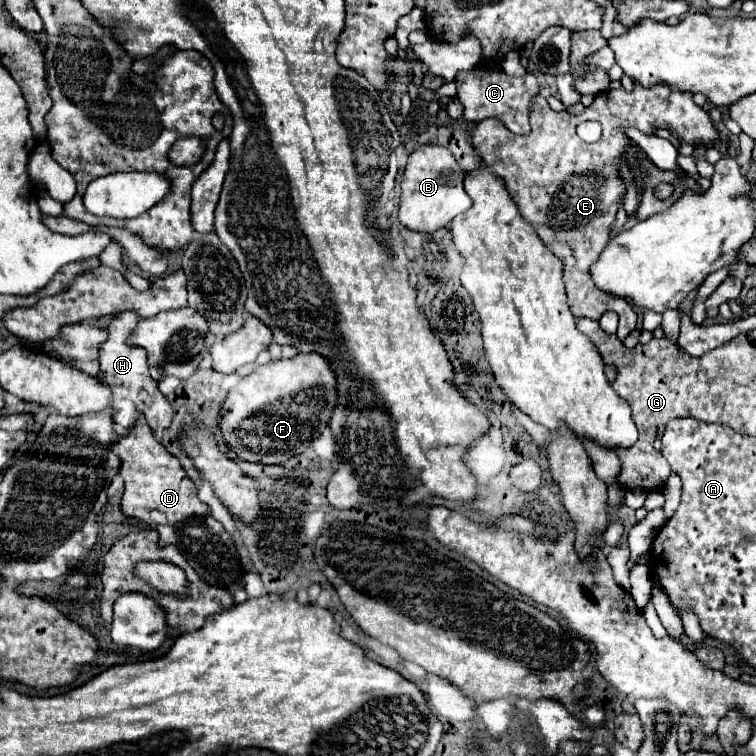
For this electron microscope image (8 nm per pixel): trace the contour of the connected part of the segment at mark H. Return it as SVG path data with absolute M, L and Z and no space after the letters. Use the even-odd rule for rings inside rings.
M124 311L124 313L114 315L110 319L110 323L106 327L108 339L100 347L100 375L98 375L98 383L112 391L112 397L114 397L114 403L112 403L114 421L122 429L132 427L134 419L138 417L138 413L144 413L148 425L154 431L160 431L160 429L166 429L170 425L170 421L172 421L172 407L166 401L166 397L158 391L158 383L150 375L146 351L142 347L128 345L128 339L130 339L130 335L134 335L136 325L138 325L138 315L134 311Z

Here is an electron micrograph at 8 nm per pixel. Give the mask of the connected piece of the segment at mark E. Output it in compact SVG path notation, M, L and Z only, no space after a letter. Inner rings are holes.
M622 87L608 89L604 93L598 93L594 103L590 107L586 107L582 115L570 115L568 111L556 113L550 109L546 99L542 95L538 95L538 99L534 101L534 107L530 109L530 125L532 125L532 131L528 135L514 135L512 137L512 131L506 129L506 125L502 121L484 119L484 121L476 123L476 127L472 131L472 147L482 157L484 165L504 179L508 193L516 201L524 219L534 227L534 231L554 251L554 255L558 259L562 259L566 293L568 293L568 303L570 303L572 313L576 317L588 317L588 319L598 321L602 317L602 313L616 311L620 317L616 335L620 339L624 339L636 327L638 317L634 315L632 307L622 297L608 295L606 291L602 291L594 285L592 275L590 275L590 265L596 263L598 255L606 249L606 245L610 241L610 225L614 223L618 209L624 203L626 181L620 175L620 163L622 163L624 155L626 155L626 159L628 157L632 159L634 151L638 149L638 145L626 135L626 129L638 129L646 135L654 135L656 129L666 129L672 133L674 139L688 143L692 147L712 145L712 141L718 139L718 131L712 125L708 113L692 101L692 95L682 95L678 91L666 91L666 87L656 87L654 91L634 87L632 93L624 91ZM588 119L598 121L602 125L602 137L594 145L584 143L576 135L576 125L582 121L588 121Z

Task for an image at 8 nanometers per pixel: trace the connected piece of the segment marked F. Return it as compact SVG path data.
M298 353L290 359L280 359L276 363L264 365L252 375L248 375L240 385L236 385L224 401L222 433L226 443L238 453L244 461L256 463L284 463L290 457L304 453L312 441L328 425L328 417L338 405L338 377L330 361L320 353Z

